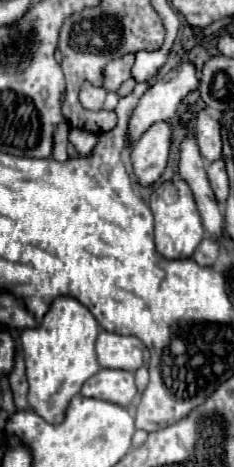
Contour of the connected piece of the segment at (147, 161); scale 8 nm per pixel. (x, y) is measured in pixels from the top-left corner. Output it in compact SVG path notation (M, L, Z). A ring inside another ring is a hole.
M157 122L151 126L131 148L133 174L141 186L155 184L167 166L167 154L171 146L169 122Z

